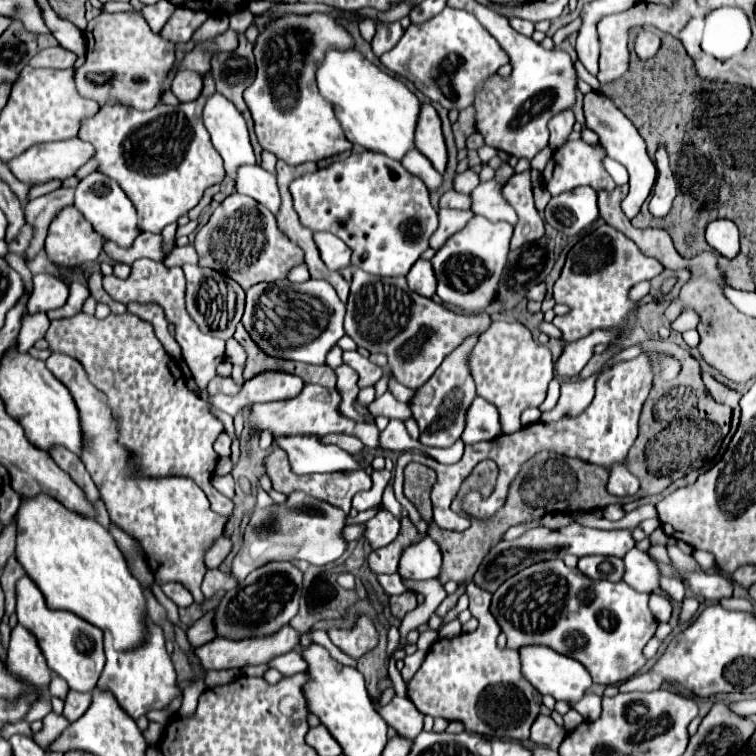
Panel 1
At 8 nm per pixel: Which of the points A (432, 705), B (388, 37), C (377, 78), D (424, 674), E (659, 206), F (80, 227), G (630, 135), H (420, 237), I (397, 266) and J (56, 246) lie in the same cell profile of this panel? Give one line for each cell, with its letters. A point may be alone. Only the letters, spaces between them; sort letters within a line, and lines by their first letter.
A D
B
C
E
F J
G
H I

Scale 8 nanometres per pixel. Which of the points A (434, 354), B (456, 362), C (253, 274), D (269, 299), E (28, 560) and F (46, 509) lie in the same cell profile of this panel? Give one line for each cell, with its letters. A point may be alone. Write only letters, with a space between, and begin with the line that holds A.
A
B
C
D
E F

